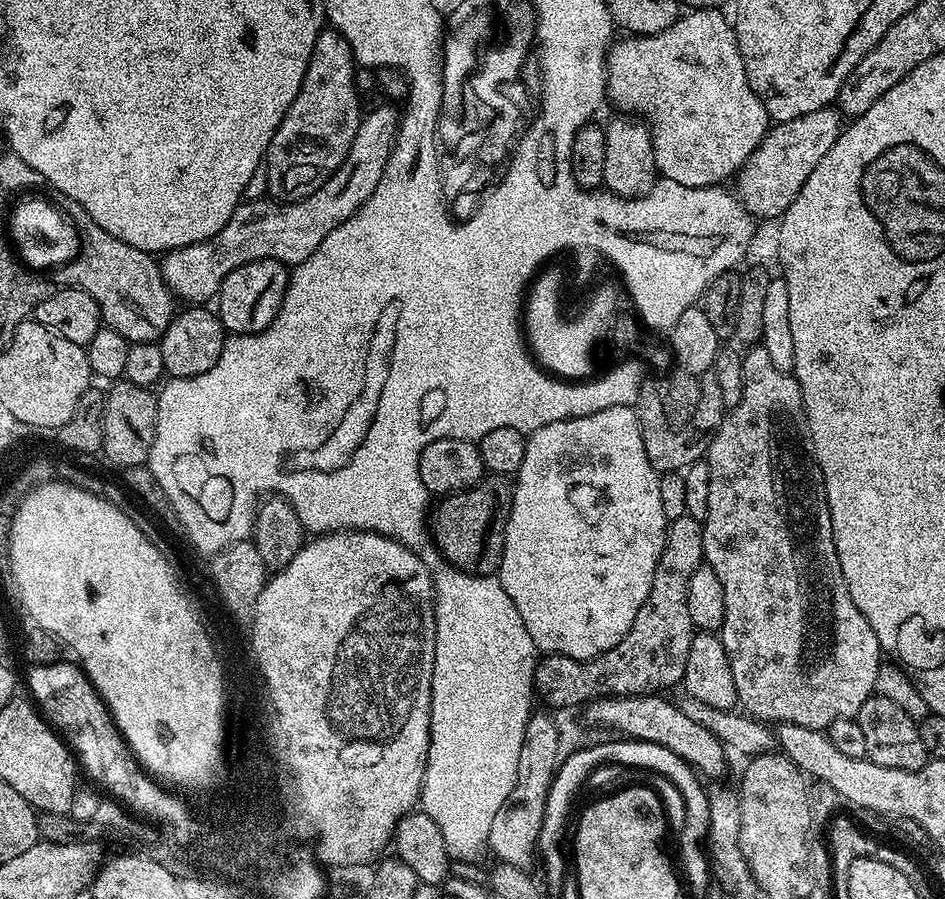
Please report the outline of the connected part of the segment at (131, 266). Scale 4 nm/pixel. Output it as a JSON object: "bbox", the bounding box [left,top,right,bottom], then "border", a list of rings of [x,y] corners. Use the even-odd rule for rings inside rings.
{"bbox":[50,191,178,345],"border":[[[53,191],[50,200],[61,215],[72,221],[80,234],[80,251],[55,273],[55,283],[86,290],[86,294],[90,294],[90,298],[98,302],[101,321],[107,327],[118,330],[118,334],[122,334],[129,345],[159,341],[170,326],[172,317],[176,315],[178,304],[160,272],[157,257],[102,230],[102,226],[98,226],[98,222],[94,222],[94,218],[90,218],[90,214],[86,214],[86,210],[82,210],[82,206],[74,202],[74,198]]]}

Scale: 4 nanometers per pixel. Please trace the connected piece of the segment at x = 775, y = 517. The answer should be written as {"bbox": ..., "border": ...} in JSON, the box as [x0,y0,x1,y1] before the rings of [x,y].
{"bbox":[702,346,882,730],"border":[[[752,346],[743,353],[744,358],[744,389],[742,390],[742,398],[738,402],[738,406],[734,406],[724,417],[724,421],[720,423],[719,430],[712,435],[711,442],[708,443],[708,451],[706,459],[708,461],[708,469],[710,470],[710,502],[706,510],[706,518],[702,521],[704,525],[704,560],[707,567],[714,570],[714,574],[718,574],[718,582],[722,582],[722,590],[724,591],[724,601],[726,602],[726,614],[724,621],[718,633],[725,647],[725,652],[729,656],[730,666],[733,670],[734,686],[737,687],[737,698],[739,707],[743,709],[747,715],[761,721],[777,724],[797,724],[798,726],[806,726],[807,728],[818,728],[821,730],[831,729],[832,723],[836,720],[851,720],[859,714],[859,707],[862,702],[866,702],[866,698],[870,698],[876,690],[876,679],[878,678],[878,670],[882,663],[882,653],[880,651],[880,643],[874,634],[874,630],[870,630],[870,622],[866,622],[866,618],[862,614],[862,610],[858,610],[858,606],[854,606],[854,598],[850,598],[850,590],[846,586],[846,578],[842,578],[842,566],[838,562],[838,550],[834,546],[834,534],[832,533],[832,523],[830,522],[830,510],[828,509],[828,499],[826,498],[826,490],[824,489],[824,475],[820,472],[820,465],[816,463],[813,453],[807,447],[800,445],[800,439],[806,436],[806,421],[804,419],[804,403],[802,402],[802,394],[800,393],[800,383],[797,382],[792,372],[783,372],[778,370],[778,366],[774,366],[774,361],[770,359],[770,354],[766,354],[766,350],[762,346]]]}

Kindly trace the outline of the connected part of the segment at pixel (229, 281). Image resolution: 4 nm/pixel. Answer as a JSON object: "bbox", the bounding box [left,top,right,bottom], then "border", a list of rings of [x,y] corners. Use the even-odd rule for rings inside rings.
{"bbox":[218,260,289,336],"border":[[[255,260],[238,266],[238,270],[230,270],[230,274],[226,274],[226,278],[220,283],[218,293],[218,315],[225,329],[238,336],[265,332],[270,322],[274,322],[286,298],[289,275],[289,265],[277,260]]]}

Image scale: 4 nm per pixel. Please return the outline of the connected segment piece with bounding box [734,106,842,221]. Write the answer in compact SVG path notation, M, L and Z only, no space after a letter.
M829 106L814 110L814 114L802 114L802 118L794 118L785 124L776 122L769 127L754 154L750 154L734 177L735 195L740 197L742 206L753 218L775 221L783 216L794 198L798 198L802 186L806 186L806 178L814 174L814 166L826 158L826 150L830 150L840 136L840 120L841 113Z

